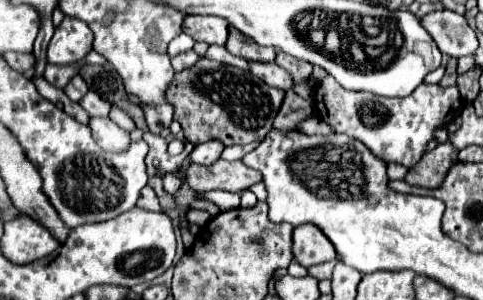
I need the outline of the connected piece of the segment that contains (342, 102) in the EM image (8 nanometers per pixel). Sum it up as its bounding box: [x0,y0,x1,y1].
[319,75,463,168]

